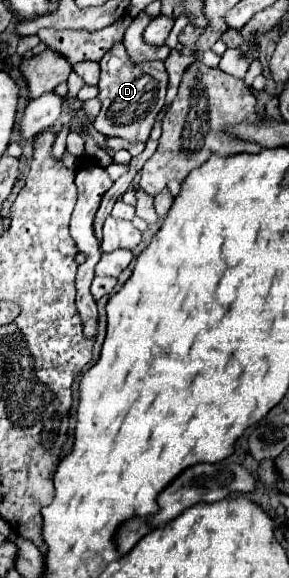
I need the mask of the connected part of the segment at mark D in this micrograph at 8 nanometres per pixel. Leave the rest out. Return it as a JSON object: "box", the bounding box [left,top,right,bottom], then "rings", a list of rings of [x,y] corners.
{"box":[94,45,168,141],"rings":[[[114,45],[100,59],[100,103],[102,109],[94,119],[96,131],[106,137],[124,137],[128,141],[148,141],[148,135],[154,127],[154,119],[164,105],[164,95],[168,87],[168,73],[162,61],[146,61],[140,65],[132,65],[124,45]]]}

